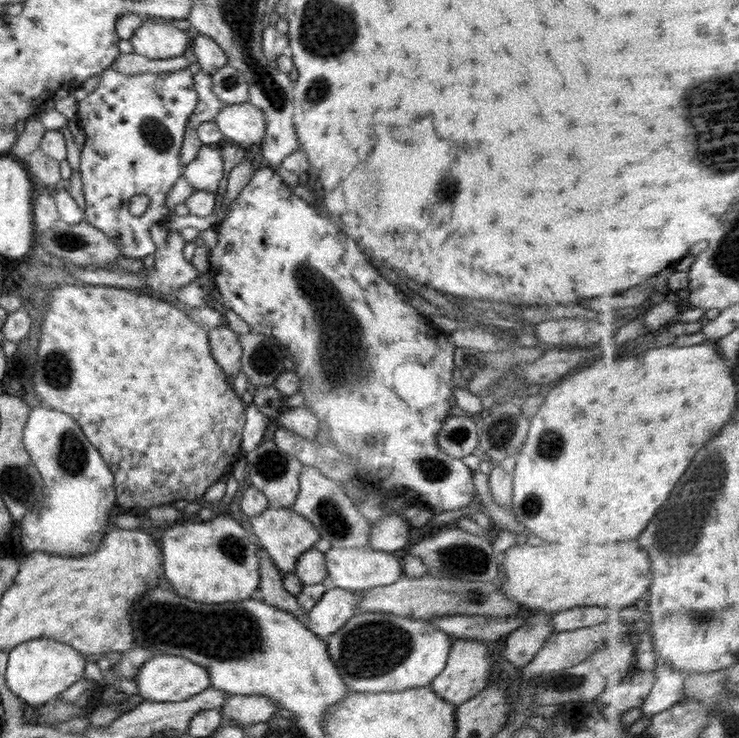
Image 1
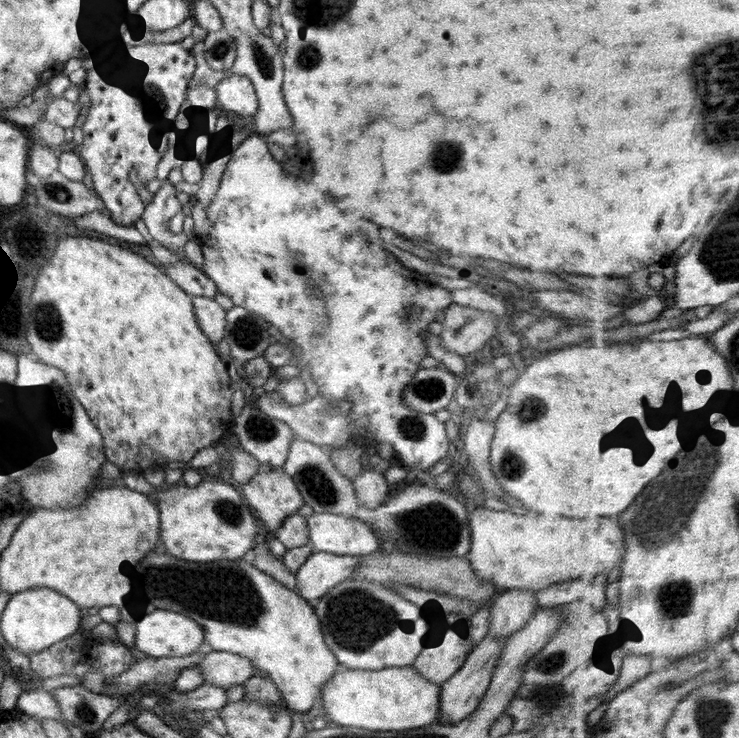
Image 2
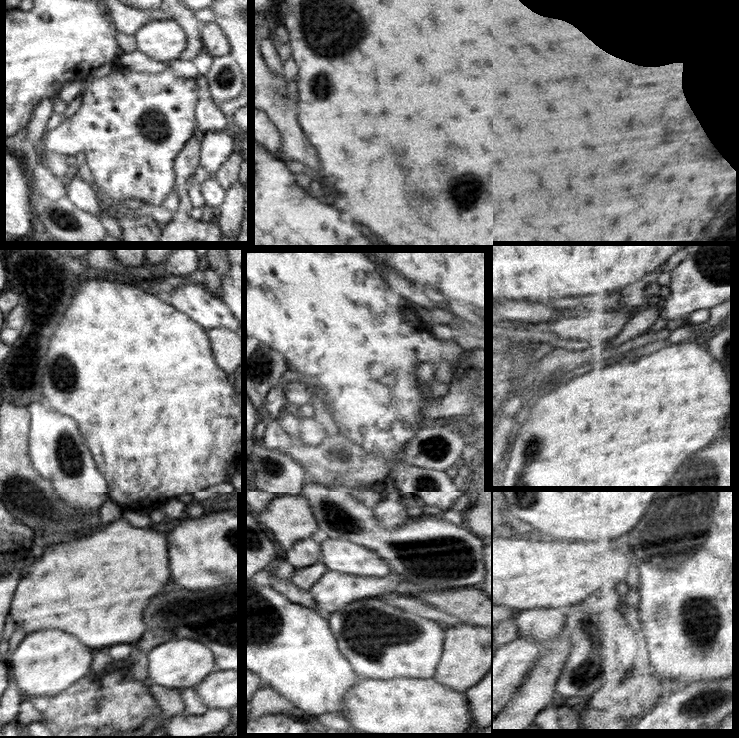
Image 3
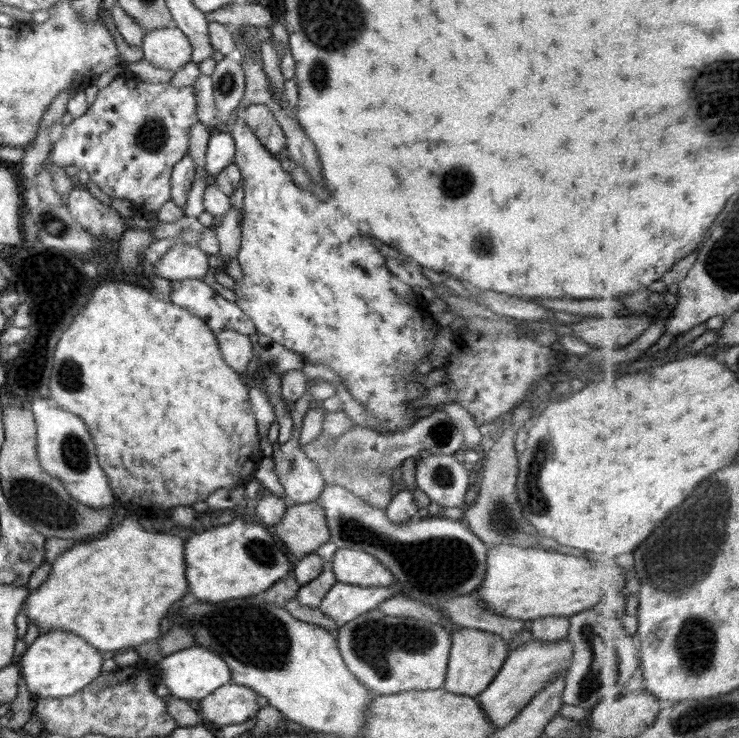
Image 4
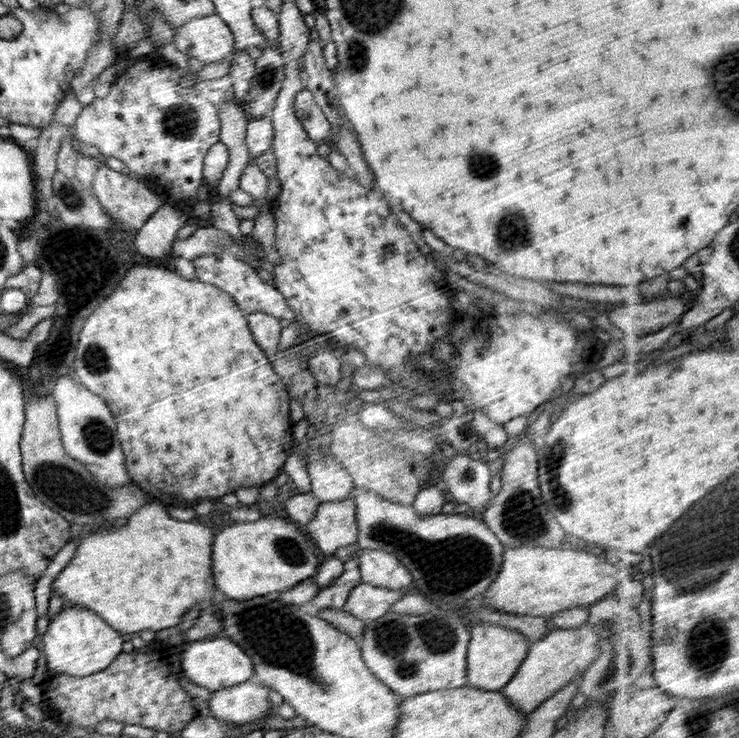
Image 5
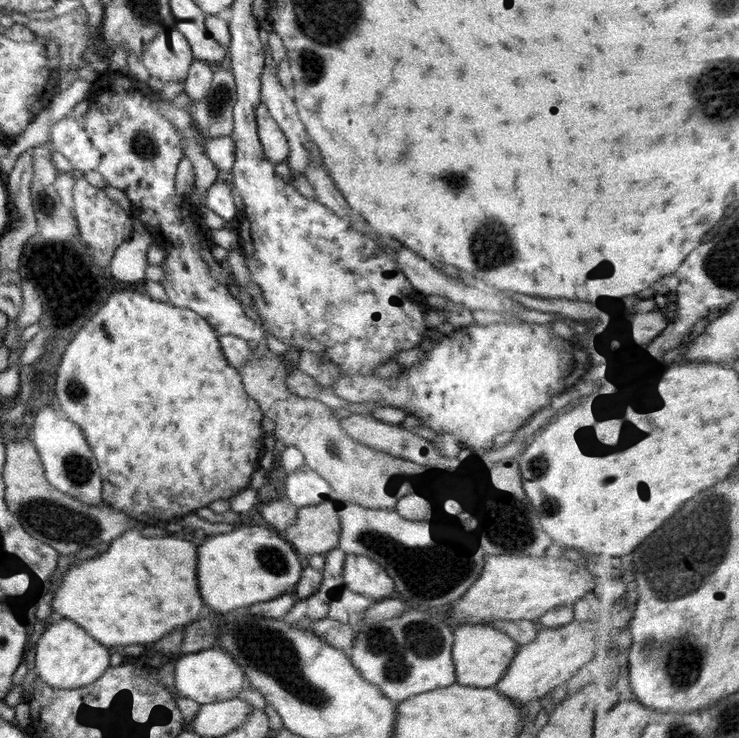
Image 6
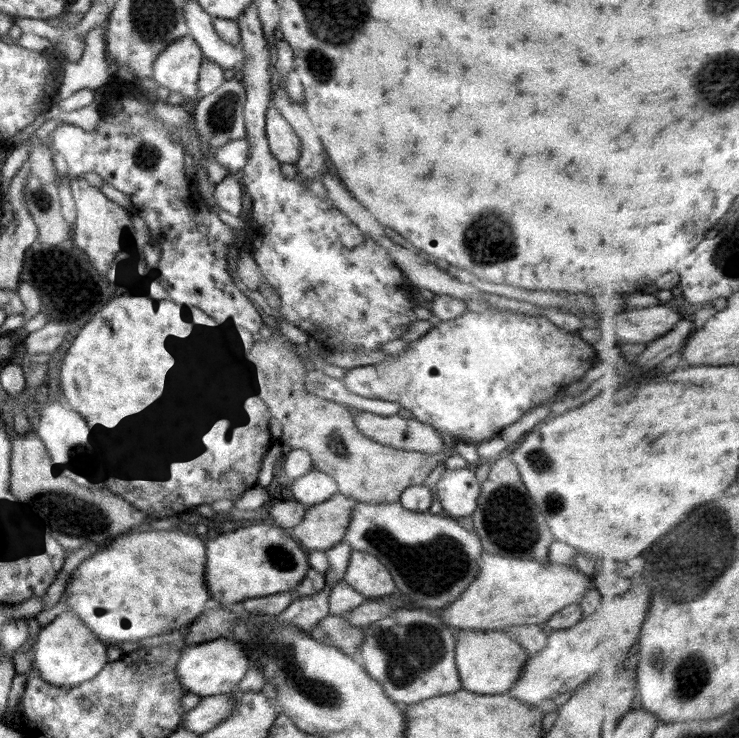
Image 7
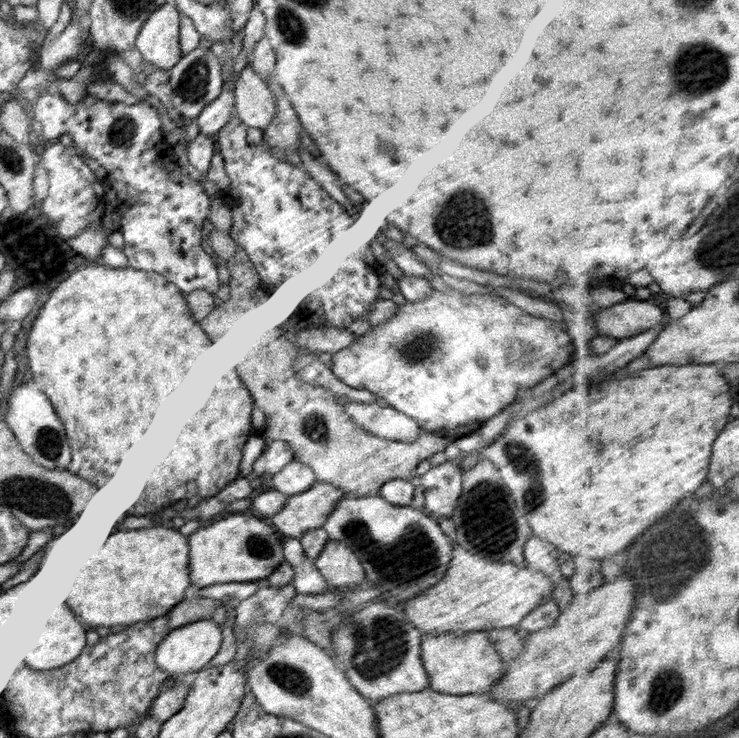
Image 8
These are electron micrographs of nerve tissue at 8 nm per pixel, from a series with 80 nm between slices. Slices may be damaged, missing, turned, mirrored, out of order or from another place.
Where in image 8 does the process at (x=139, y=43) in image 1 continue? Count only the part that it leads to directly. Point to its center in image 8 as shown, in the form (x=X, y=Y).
(x=159, y=41)

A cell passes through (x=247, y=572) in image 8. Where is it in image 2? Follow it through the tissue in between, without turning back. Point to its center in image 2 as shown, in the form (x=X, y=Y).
(x=201, y=523)

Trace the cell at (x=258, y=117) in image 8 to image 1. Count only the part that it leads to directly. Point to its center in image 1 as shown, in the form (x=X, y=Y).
(x=243, y=124)

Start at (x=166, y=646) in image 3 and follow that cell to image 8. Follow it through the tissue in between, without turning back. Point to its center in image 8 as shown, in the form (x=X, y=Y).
(x=185, y=652)

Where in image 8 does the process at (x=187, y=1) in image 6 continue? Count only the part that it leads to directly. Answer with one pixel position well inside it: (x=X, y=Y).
(x=223, y=21)

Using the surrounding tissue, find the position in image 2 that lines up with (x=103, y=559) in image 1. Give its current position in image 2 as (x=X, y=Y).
(x=95, y=517)

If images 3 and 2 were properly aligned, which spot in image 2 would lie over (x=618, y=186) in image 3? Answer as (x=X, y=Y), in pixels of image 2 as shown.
(x=616, y=166)

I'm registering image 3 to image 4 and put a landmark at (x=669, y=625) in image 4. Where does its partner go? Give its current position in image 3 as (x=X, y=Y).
(x=671, y=611)

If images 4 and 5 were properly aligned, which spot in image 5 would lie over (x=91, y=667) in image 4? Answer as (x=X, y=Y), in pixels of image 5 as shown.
(x=108, y=651)

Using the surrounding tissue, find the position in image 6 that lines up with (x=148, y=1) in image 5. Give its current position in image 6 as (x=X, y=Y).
(x=113, y=15)

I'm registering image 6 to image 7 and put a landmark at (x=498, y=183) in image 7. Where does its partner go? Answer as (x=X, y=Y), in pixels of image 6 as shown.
(x=500, y=184)

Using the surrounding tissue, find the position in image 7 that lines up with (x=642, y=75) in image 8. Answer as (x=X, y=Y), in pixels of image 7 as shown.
(x=668, y=85)

